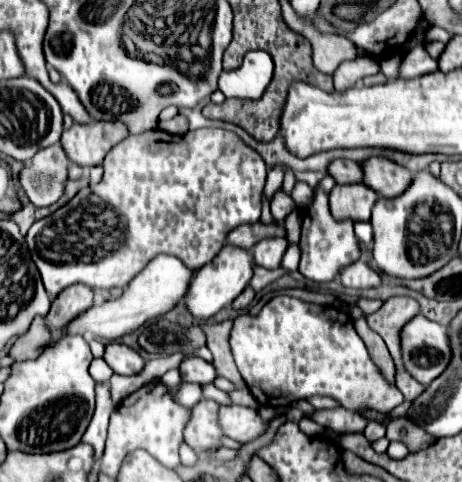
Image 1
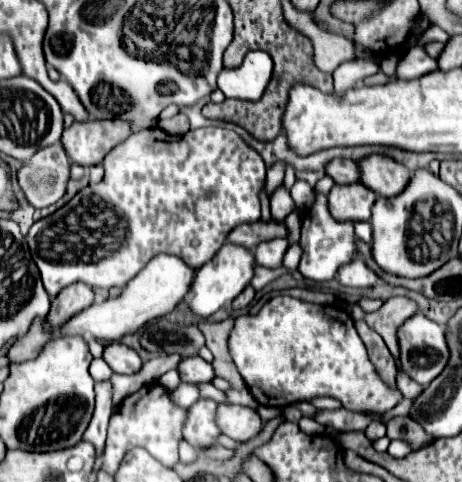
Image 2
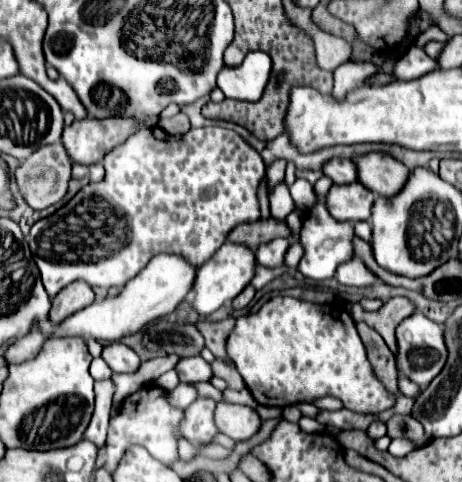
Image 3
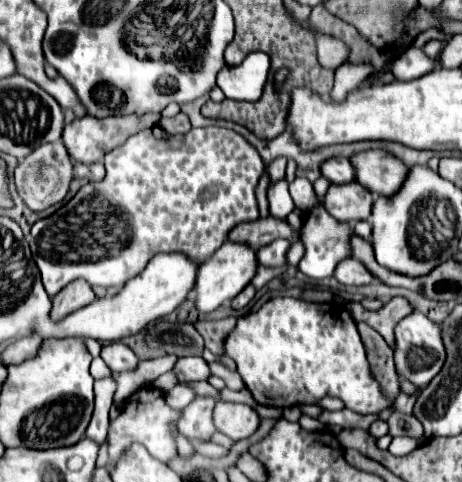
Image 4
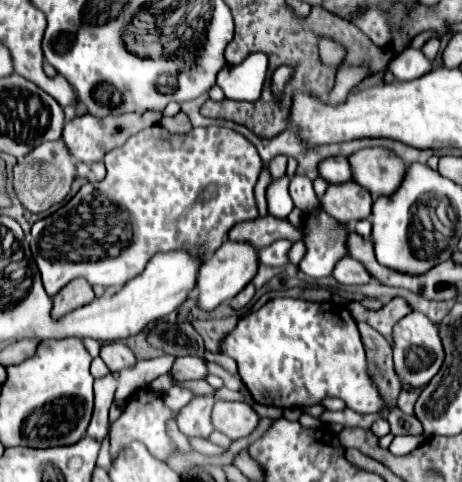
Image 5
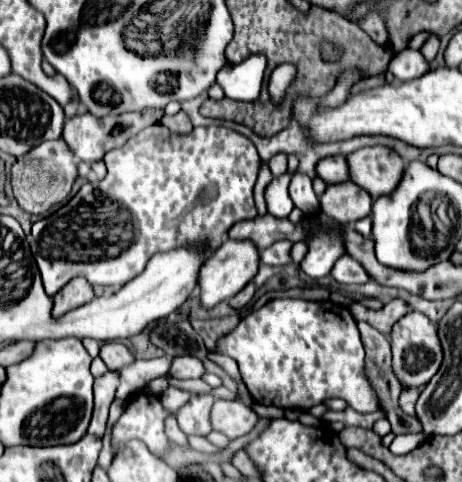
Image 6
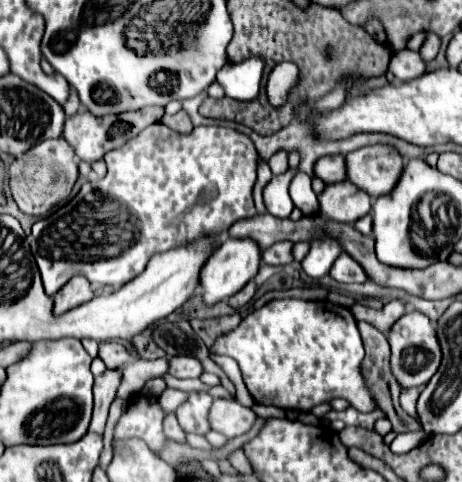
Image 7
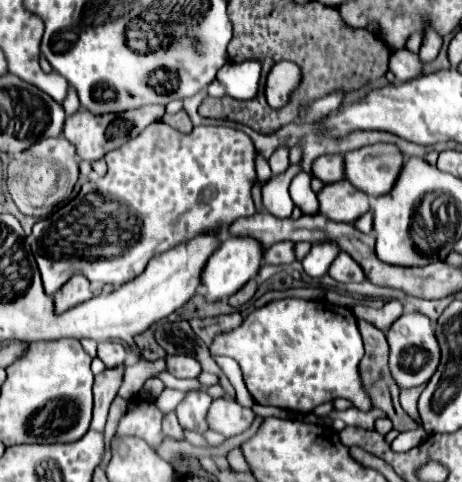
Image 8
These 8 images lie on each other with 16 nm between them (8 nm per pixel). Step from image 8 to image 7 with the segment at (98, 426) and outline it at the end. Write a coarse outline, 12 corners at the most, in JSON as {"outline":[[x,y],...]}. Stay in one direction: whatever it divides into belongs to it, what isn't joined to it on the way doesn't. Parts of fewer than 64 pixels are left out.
{"outline":[[120,372],[94,380],[94,414],[88,432],[104,434]]}

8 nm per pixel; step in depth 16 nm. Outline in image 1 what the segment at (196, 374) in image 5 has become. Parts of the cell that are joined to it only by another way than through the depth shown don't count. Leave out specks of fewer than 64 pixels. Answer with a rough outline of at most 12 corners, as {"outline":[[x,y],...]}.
{"outline":[[196,356],[180,364],[182,382],[212,384],[216,368]]}

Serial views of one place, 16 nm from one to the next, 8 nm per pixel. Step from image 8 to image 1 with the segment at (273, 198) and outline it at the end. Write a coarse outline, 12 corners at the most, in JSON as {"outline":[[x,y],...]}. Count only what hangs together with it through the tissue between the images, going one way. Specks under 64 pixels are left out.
{"outline":[[282,190],[276,192],[270,208],[278,224],[294,210],[294,200]]}

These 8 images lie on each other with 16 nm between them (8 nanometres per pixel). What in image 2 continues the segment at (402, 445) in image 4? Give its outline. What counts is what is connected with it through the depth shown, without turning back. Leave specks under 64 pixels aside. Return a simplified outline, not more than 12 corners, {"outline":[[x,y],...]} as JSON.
{"outline":[[392,440],[388,454],[392,458],[404,458],[410,454],[406,442]]}

